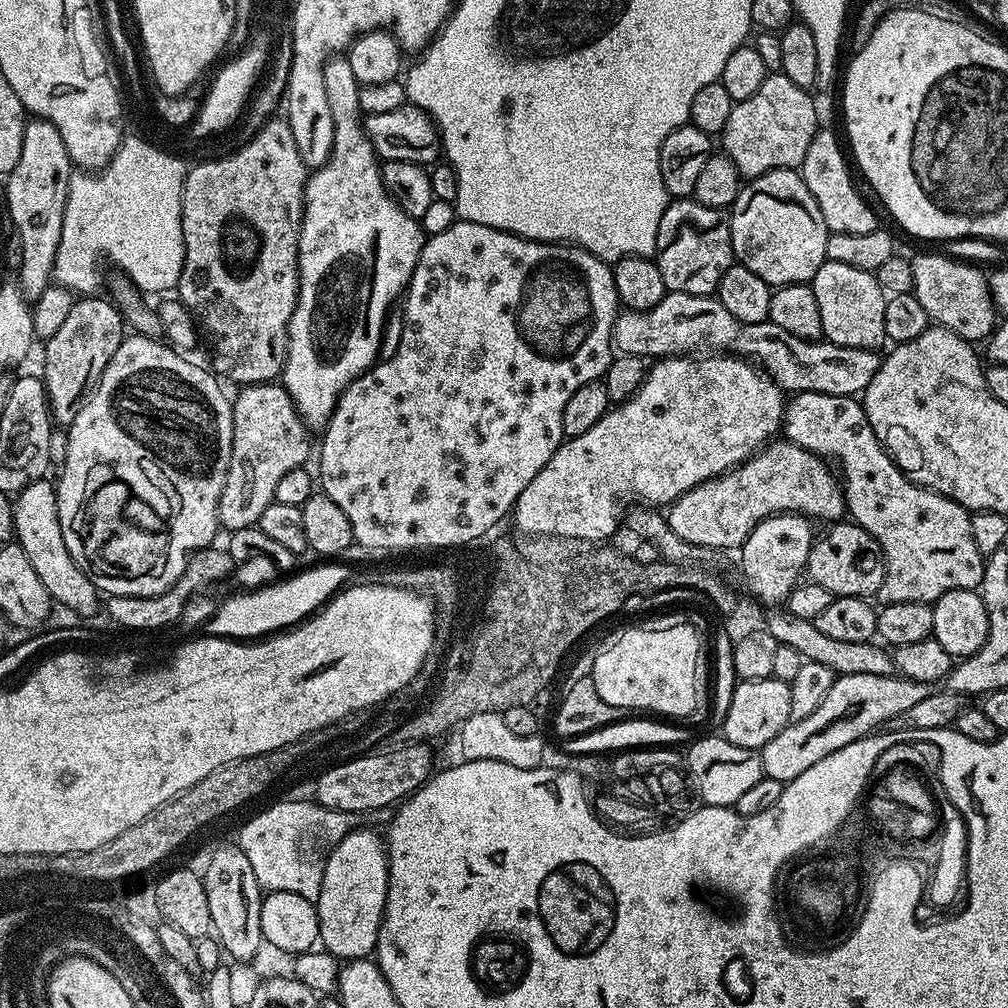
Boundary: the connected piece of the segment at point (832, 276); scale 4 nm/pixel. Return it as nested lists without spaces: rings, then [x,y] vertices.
[[[827,259],[810,283],[814,298],[818,298],[818,314],[822,314],[823,339],[827,343],[873,350],[885,343],[886,293],[878,286],[873,273]]]

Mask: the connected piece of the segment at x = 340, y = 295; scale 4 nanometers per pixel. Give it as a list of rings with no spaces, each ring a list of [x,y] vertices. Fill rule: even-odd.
[[[333,55],[324,64],[324,81],[326,82],[326,102],[330,102],[330,118],[334,130],[334,146],[330,150],[330,158],[322,167],[315,169],[308,177],[308,183],[304,185],[304,216],[300,219],[300,237],[298,238],[298,266],[300,267],[300,289],[294,306],[294,314],[290,318],[288,327],[288,357],[284,363],[282,373],[282,387],[290,394],[294,406],[300,417],[304,419],[309,429],[320,430],[327,425],[336,408],[336,403],[341,394],[360,375],[367,372],[373,364],[377,363],[381,355],[380,343],[384,340],[384,319],[388,316],[388,307],[401,299],[402,293],[408,287],[408,279],[414,274],[414,266],[420,257],[420,251],[426,239],[426,233],[421,221],[417,217],[406,214],[390,198],[386,186],[382,182],[380,173],[381,161],[378,159],[374,146],[364,129],[364,122],[360,110],[360,89],[362,85],[354,78],[354,70],[350,70],[350,62],[343,55]]]

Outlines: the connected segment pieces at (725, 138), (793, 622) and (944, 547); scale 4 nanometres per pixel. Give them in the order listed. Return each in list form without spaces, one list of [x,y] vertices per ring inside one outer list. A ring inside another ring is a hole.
[[[776,70],[764,79],[754,94],[750,94],[750,98],[733,103],[730,118],[726,118],[726,126],[719,133],[718,144],[724,147],[721,148],[723,155],[738,166],[741,177],[761,176],[779,168],[799,169],[818,131],[812,95],[809,89],[794,86],[790,78]]]
[[[787,610],[769,612],[772,613],[768,616],[766,631],[775,638],[777,644],[794,646],[794,650],[798,650],[798,654],[802,654],[805,660],[822,662],[822,666],[830,666],[837,676],[845,676],[846,674],[893,675],[892,652],[887,647],[876,642],[841,642],[829,638],[827,634],[822,634],[822,630],[818,630],[818,626],[813,621],[798,618]]]
[[[817,392],[795,393],[784,405],[782,432],[791,444],[802,446],[807,452],[813,452],[815,456],[827,458],[829,461],[836,460],[835,467],[842,477],[847,515],[859,528],[866,530],[876,539],[884,556],[884,581],[878,593],[881,605],[894,602],[922,602],[933,605],[938,598],[942,598],[942,594],[950,590],[976,590],[983,585],[986,558],[974,544],[974,534],[970,530],[972,517],[968,509],[950,497],[938,494],[932,488],[924,488],[921,484],[914,483],[896,465],[888,451],[878,442],[859,399]]]

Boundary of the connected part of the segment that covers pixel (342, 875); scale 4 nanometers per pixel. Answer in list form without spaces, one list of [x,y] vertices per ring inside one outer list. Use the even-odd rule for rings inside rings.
[[[368,826],[356,828],[340,841],[333,843],[328,858],[323,861],[324,873],[321,880],[321,893],[315,902],[320,939],[323,951],[335,956],[340,962],[363,960],[371,957],[376,950],[378,934],[384,921],[384,907],[388,893],[388,850],[383,835],[371,832]]]

